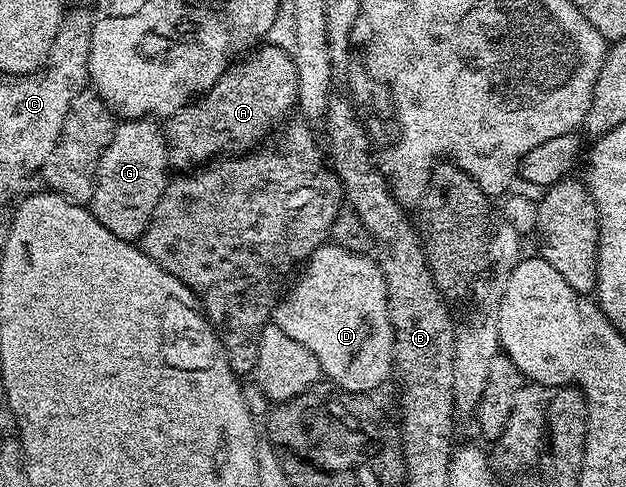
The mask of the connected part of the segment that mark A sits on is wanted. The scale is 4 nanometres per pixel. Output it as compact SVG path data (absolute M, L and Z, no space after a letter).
M270 43L250 51L244 58L230 64L229 69L219 78L219 82L215 82L215 86L202 92L192 104L188 104L186 108L180 108L175 115L164 121L163 131L165 143L169 146L170 165L177 170L193 170L208 164L210 160L224 158L230 154L254 151L262 143L260 140L280 120L287 119L289 111L298 107L298 90L299 74L290 53Z

